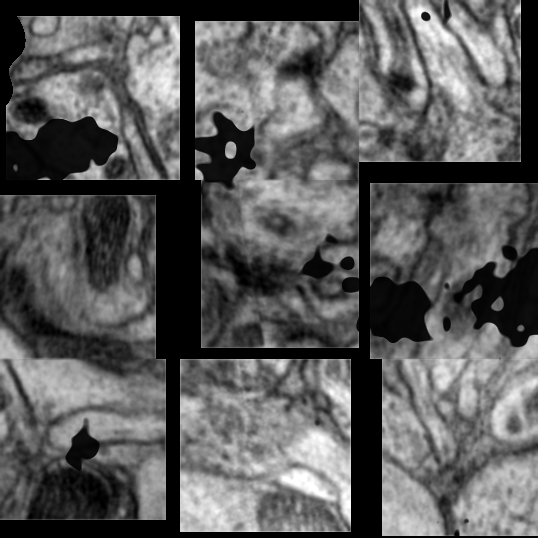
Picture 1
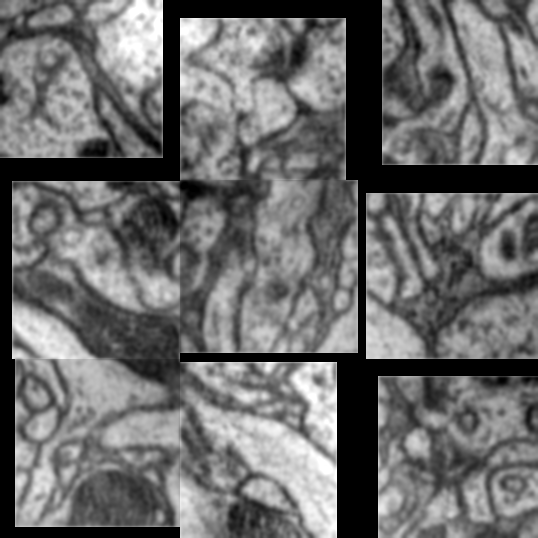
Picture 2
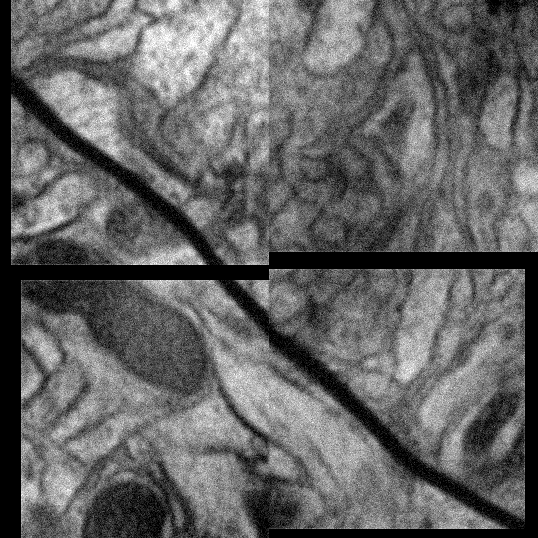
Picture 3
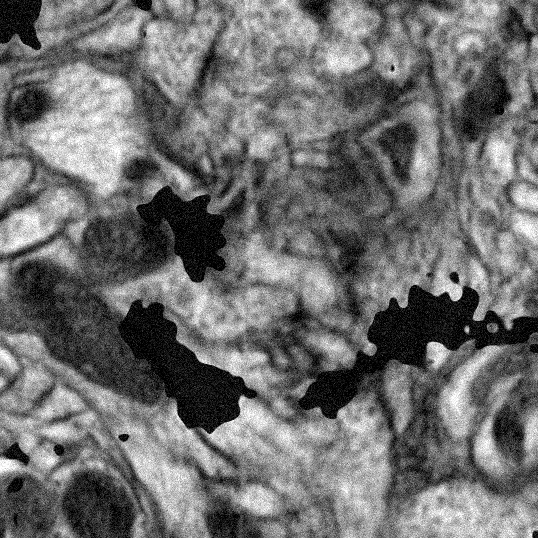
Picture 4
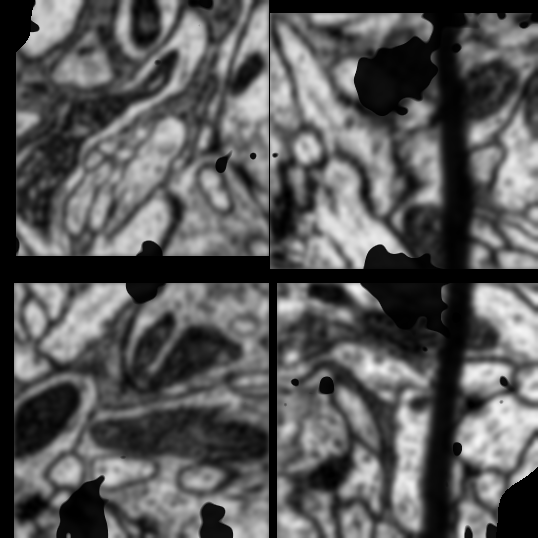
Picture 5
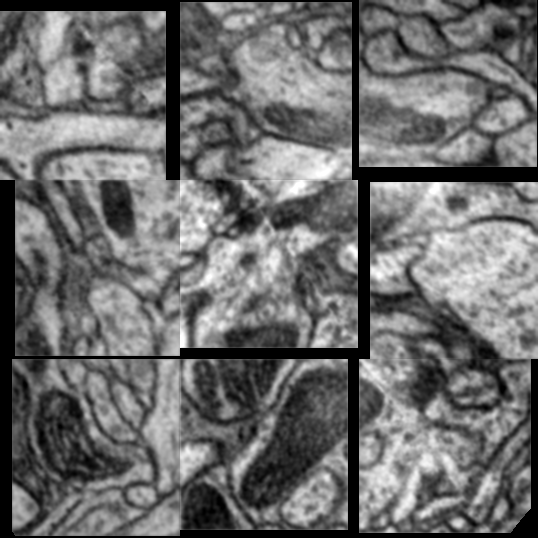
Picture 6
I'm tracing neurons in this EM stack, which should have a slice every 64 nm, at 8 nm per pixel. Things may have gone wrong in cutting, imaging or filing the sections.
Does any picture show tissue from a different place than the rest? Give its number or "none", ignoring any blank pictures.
none

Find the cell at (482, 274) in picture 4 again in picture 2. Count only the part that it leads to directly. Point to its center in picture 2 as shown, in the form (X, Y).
(308, 305)

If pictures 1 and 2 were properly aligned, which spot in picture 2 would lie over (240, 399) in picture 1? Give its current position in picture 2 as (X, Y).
(223, 406)

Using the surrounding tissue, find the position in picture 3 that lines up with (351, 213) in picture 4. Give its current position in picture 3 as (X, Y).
(336, 224)

